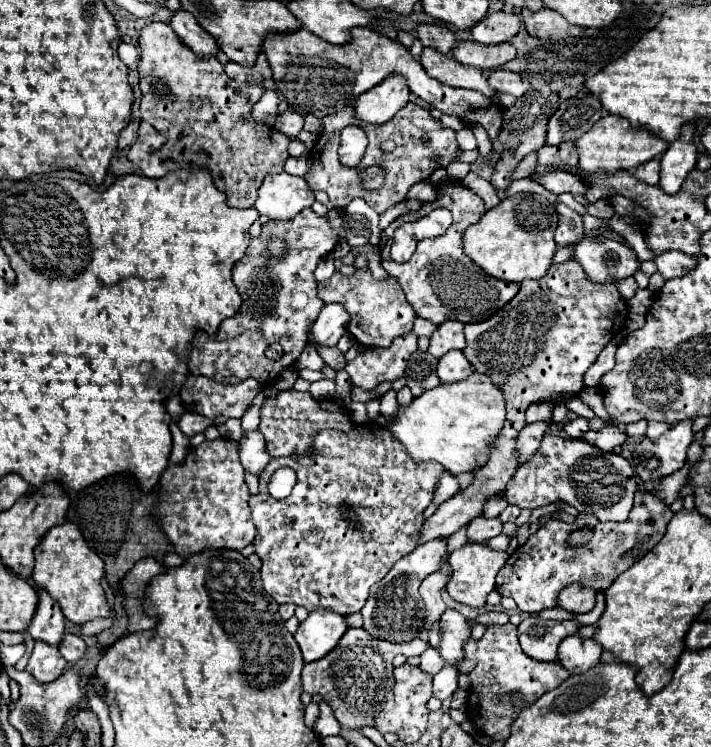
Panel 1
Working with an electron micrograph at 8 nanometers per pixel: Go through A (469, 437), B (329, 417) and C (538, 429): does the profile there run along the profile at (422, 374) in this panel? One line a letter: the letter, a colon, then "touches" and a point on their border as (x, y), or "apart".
A: touches (426, 390)
B: apart
C: apart

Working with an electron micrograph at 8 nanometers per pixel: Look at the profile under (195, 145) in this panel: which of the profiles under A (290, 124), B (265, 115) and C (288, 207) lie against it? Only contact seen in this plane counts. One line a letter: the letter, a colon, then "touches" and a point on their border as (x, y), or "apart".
A: touches (281, 131)
B: touches (253, 119)
C: touches (262, 182)

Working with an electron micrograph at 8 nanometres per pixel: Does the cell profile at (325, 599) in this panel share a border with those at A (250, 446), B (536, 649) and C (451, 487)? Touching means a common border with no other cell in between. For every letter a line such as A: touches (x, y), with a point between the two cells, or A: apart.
A: touches (264, 466)
B: apart
C: touches (436, 484)

